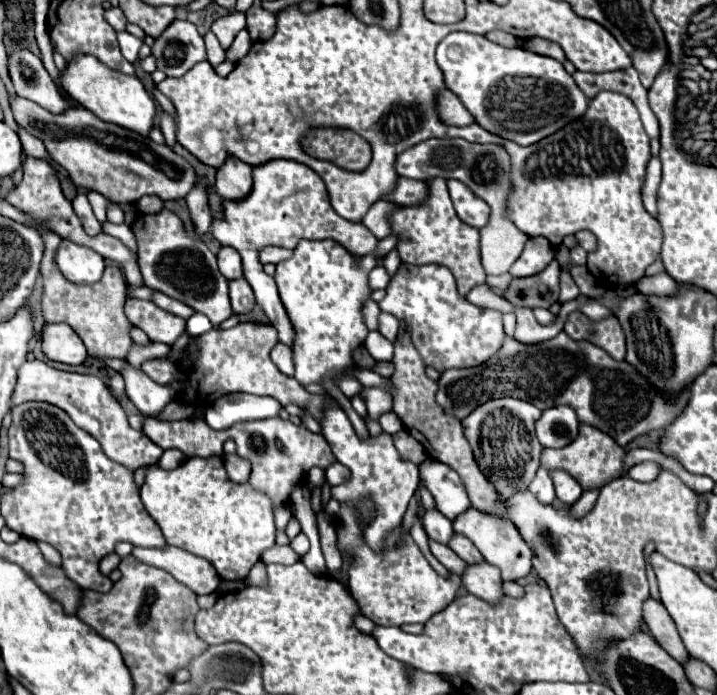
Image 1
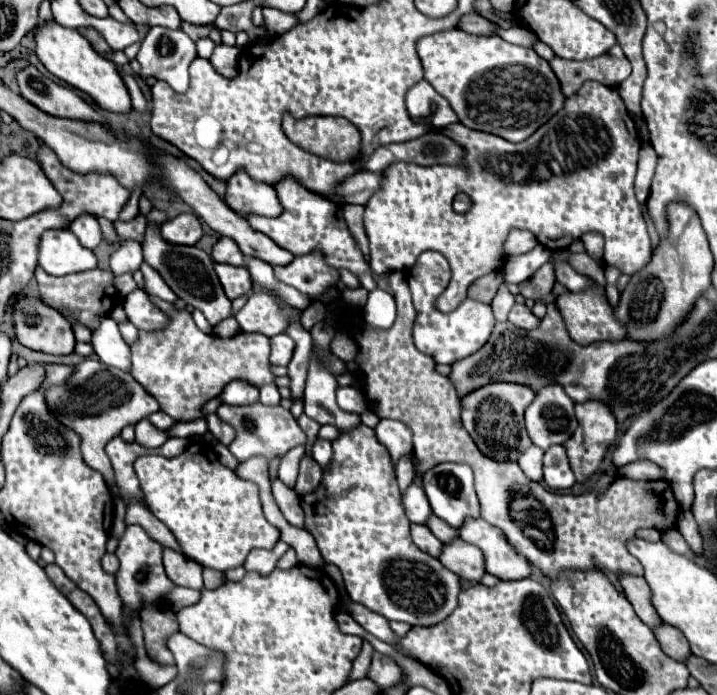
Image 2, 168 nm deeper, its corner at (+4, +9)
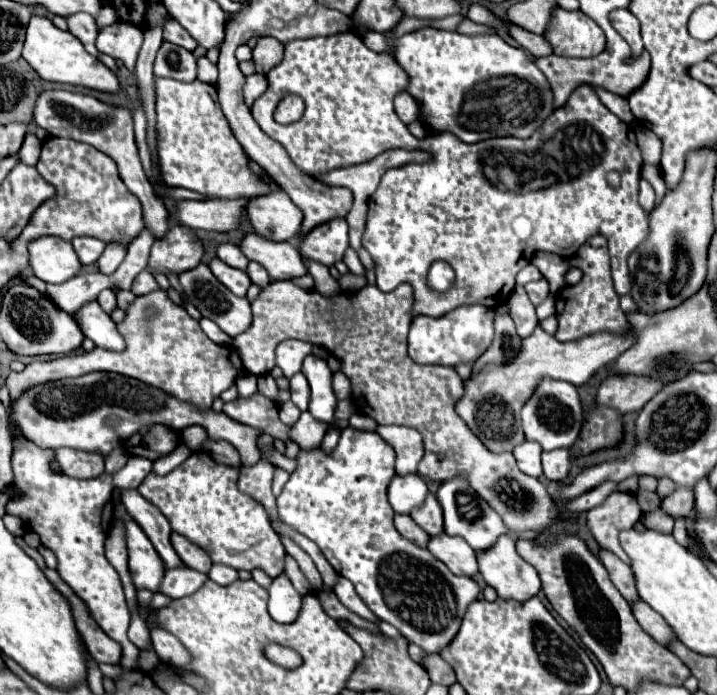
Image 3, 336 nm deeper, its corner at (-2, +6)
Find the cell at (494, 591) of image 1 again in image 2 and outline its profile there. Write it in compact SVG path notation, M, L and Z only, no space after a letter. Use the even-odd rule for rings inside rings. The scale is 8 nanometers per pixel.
M455 538L449 544L443 544L443 550L439 554L439 562L455 572L459 578L475 580L479 582L485 574L483 568L483 554L473 544L463 542L461 538Z

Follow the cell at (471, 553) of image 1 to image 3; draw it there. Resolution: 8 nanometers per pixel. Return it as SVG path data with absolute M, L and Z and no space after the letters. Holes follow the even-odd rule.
M429 493L425 505L421 509L415 509L411 513L413 521L425 529L431 537L433 535L441 535L443 533L443 515L441 515L441 505L437 501L437 497L433 493Z

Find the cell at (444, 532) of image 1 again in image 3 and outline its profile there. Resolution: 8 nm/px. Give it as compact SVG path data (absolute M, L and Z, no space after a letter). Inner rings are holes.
M395 475L393 483L389 485L389 503L395 513L409 515L413 509L423 507L427 493L429 489L419 475Z

